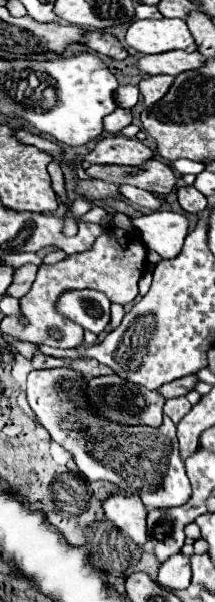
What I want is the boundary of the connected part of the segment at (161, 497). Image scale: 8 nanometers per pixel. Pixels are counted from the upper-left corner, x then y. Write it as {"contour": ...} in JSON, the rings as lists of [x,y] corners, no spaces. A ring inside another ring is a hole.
{"contour":[[[71,368],[29,372],[25,394],[37,420],[49,430],[51,440],[71,452],[79,472],[87,480],[107,480],[127,494],[137,492],[149,510],[185,504],[191,498],[191,484],[179,458],[177,426],[173,420],[165,416],[159,428],[105,422],[105,418],[93,414],[93,406],[89,406],[85,396],[85,382],[85,376]]]}

